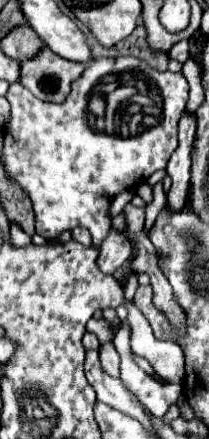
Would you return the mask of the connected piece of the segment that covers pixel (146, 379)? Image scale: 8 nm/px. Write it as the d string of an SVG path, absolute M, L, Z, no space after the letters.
M125 324L118 330L113 340L113 344L121 359L121 382L123 382L123 386L129 392L133 392L139 398L139 402L153 416L161 418L167 412L167 408L179 398L183 388L177 386L177 384L163 386L159 382L155 382L151 376L147 376L135 364L130 345L130 336L130 327Z

